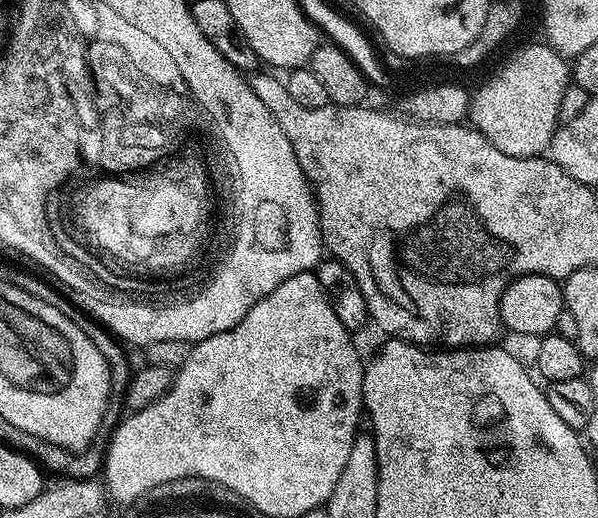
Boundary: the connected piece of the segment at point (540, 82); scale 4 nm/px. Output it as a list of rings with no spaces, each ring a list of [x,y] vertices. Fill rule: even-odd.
[[[546,43],[527,45],[508,65],[499,69],[492,81],[474,90],[469,121],[497,151],[514,157],[546,154],[560,124],[561,95],[572,84],[571,65]]]

